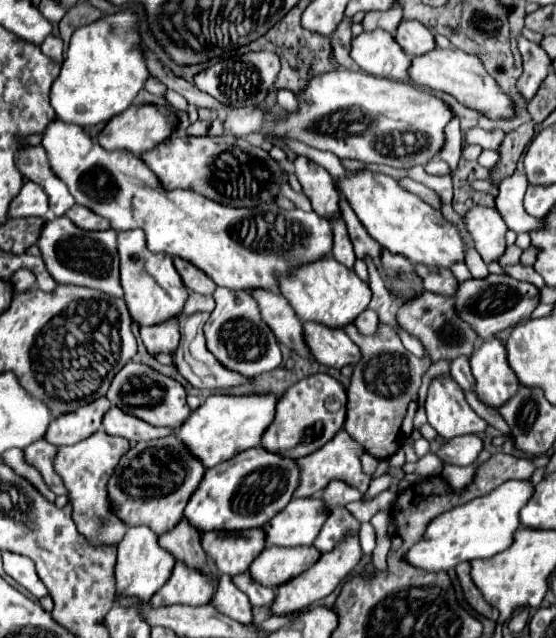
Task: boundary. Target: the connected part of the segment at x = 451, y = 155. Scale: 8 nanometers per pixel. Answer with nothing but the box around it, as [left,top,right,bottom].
[440,112,461,172]

